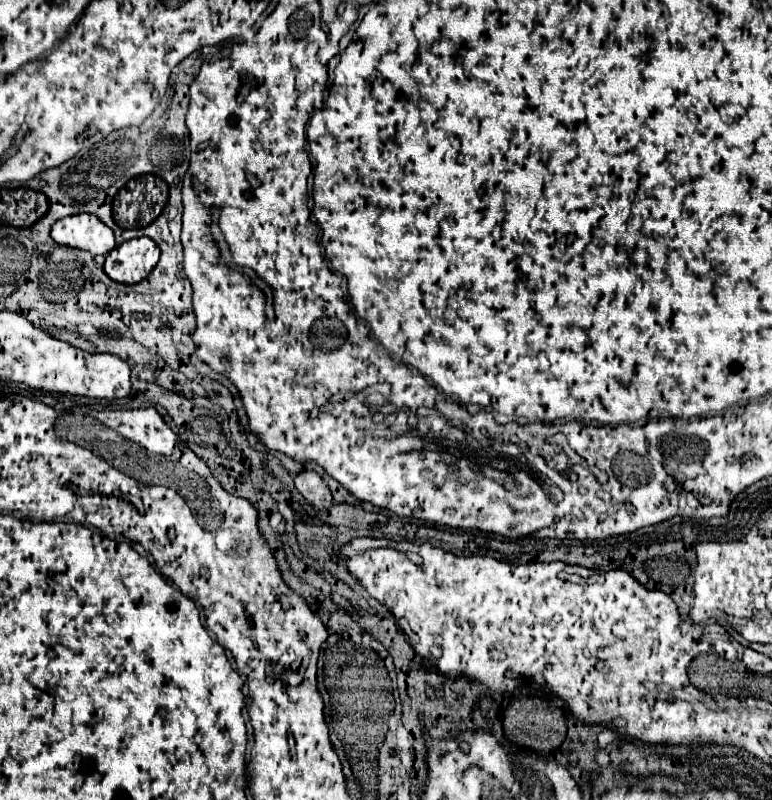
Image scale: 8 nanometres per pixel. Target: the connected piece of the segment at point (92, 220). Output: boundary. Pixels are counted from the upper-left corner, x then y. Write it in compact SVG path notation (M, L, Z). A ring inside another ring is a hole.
M76 213L58 219L52 225L52 239L60 245L90 251L92 255L106 255L116 247L112 229L92 213Z

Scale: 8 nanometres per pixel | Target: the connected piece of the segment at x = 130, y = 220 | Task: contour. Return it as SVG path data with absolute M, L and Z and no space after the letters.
M160 175L134 177L114 197L114 221L124 229L146 227L162 213L166 199L168 185Z

